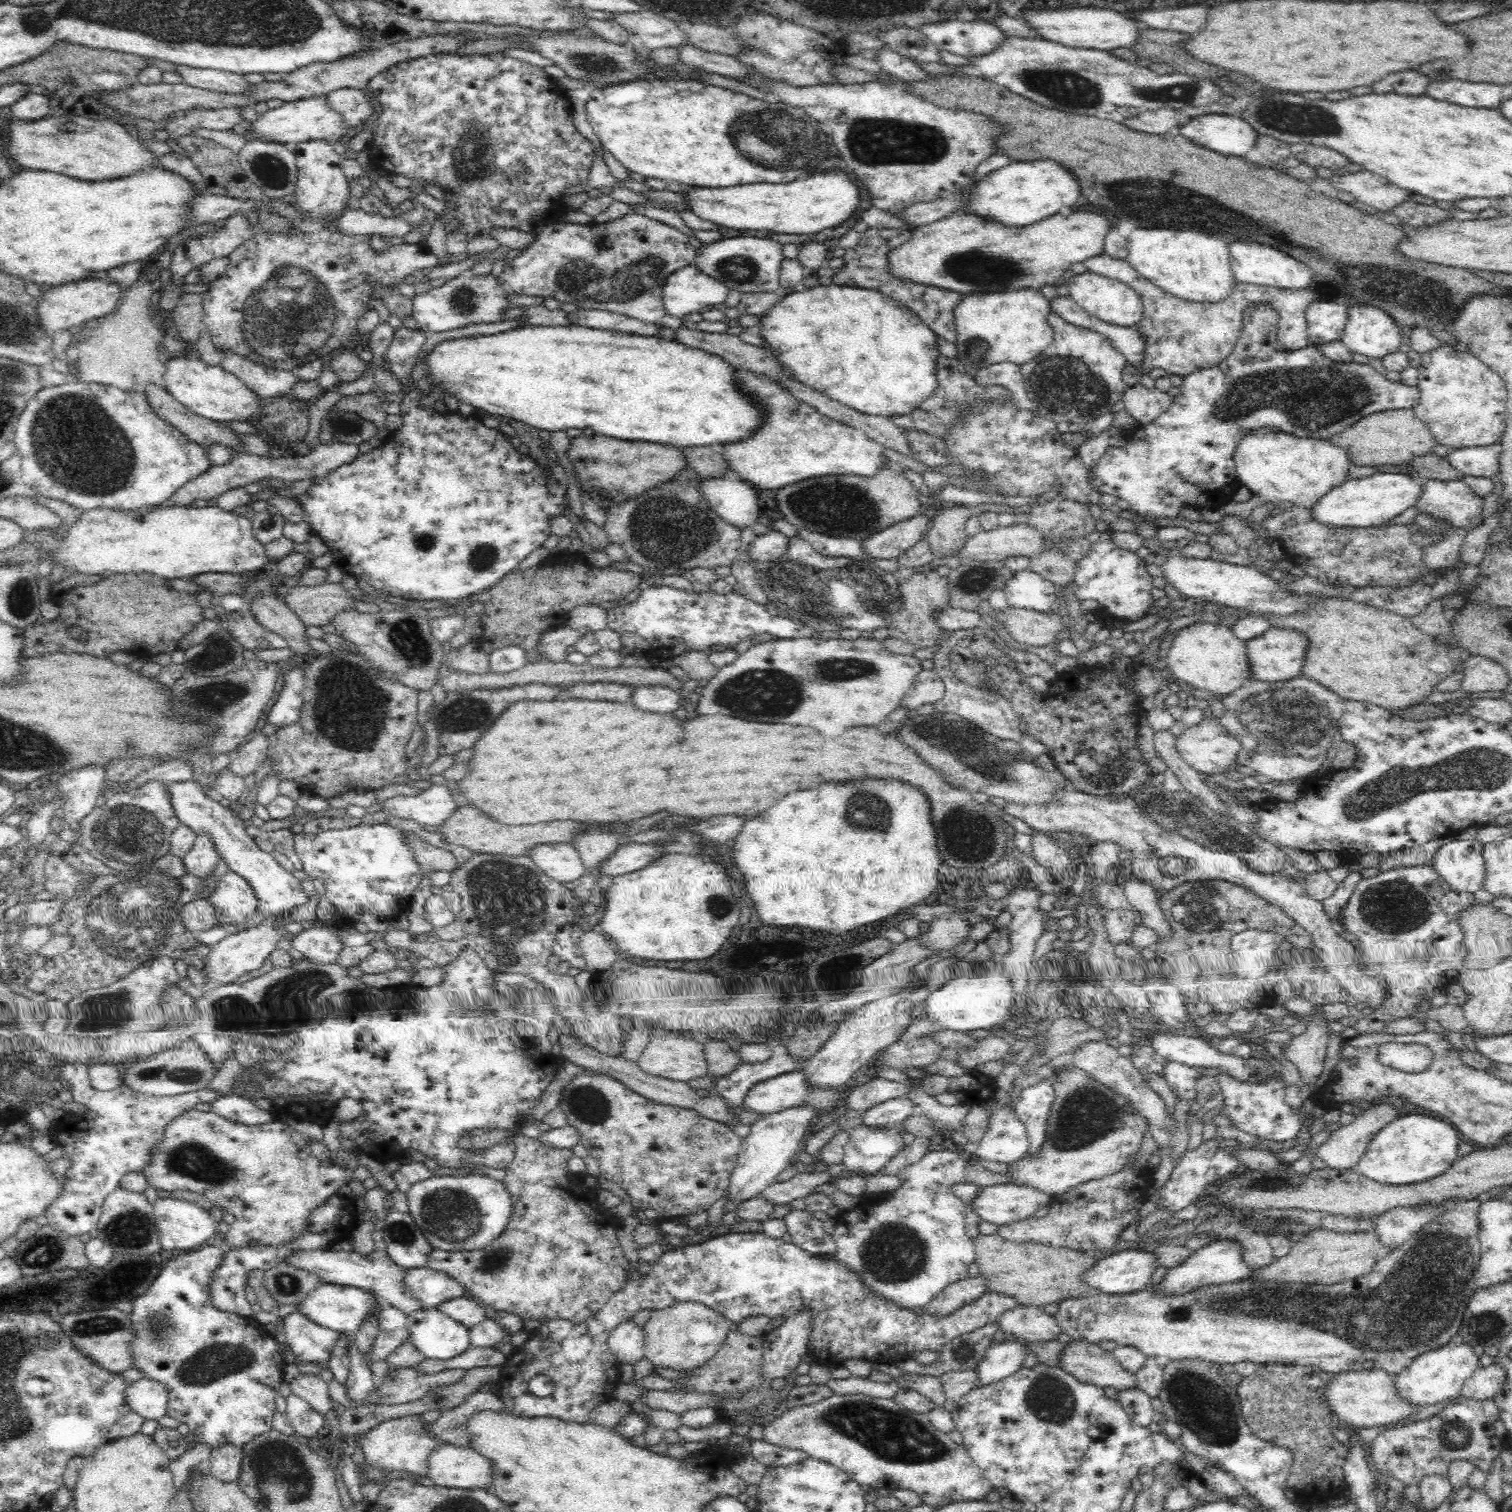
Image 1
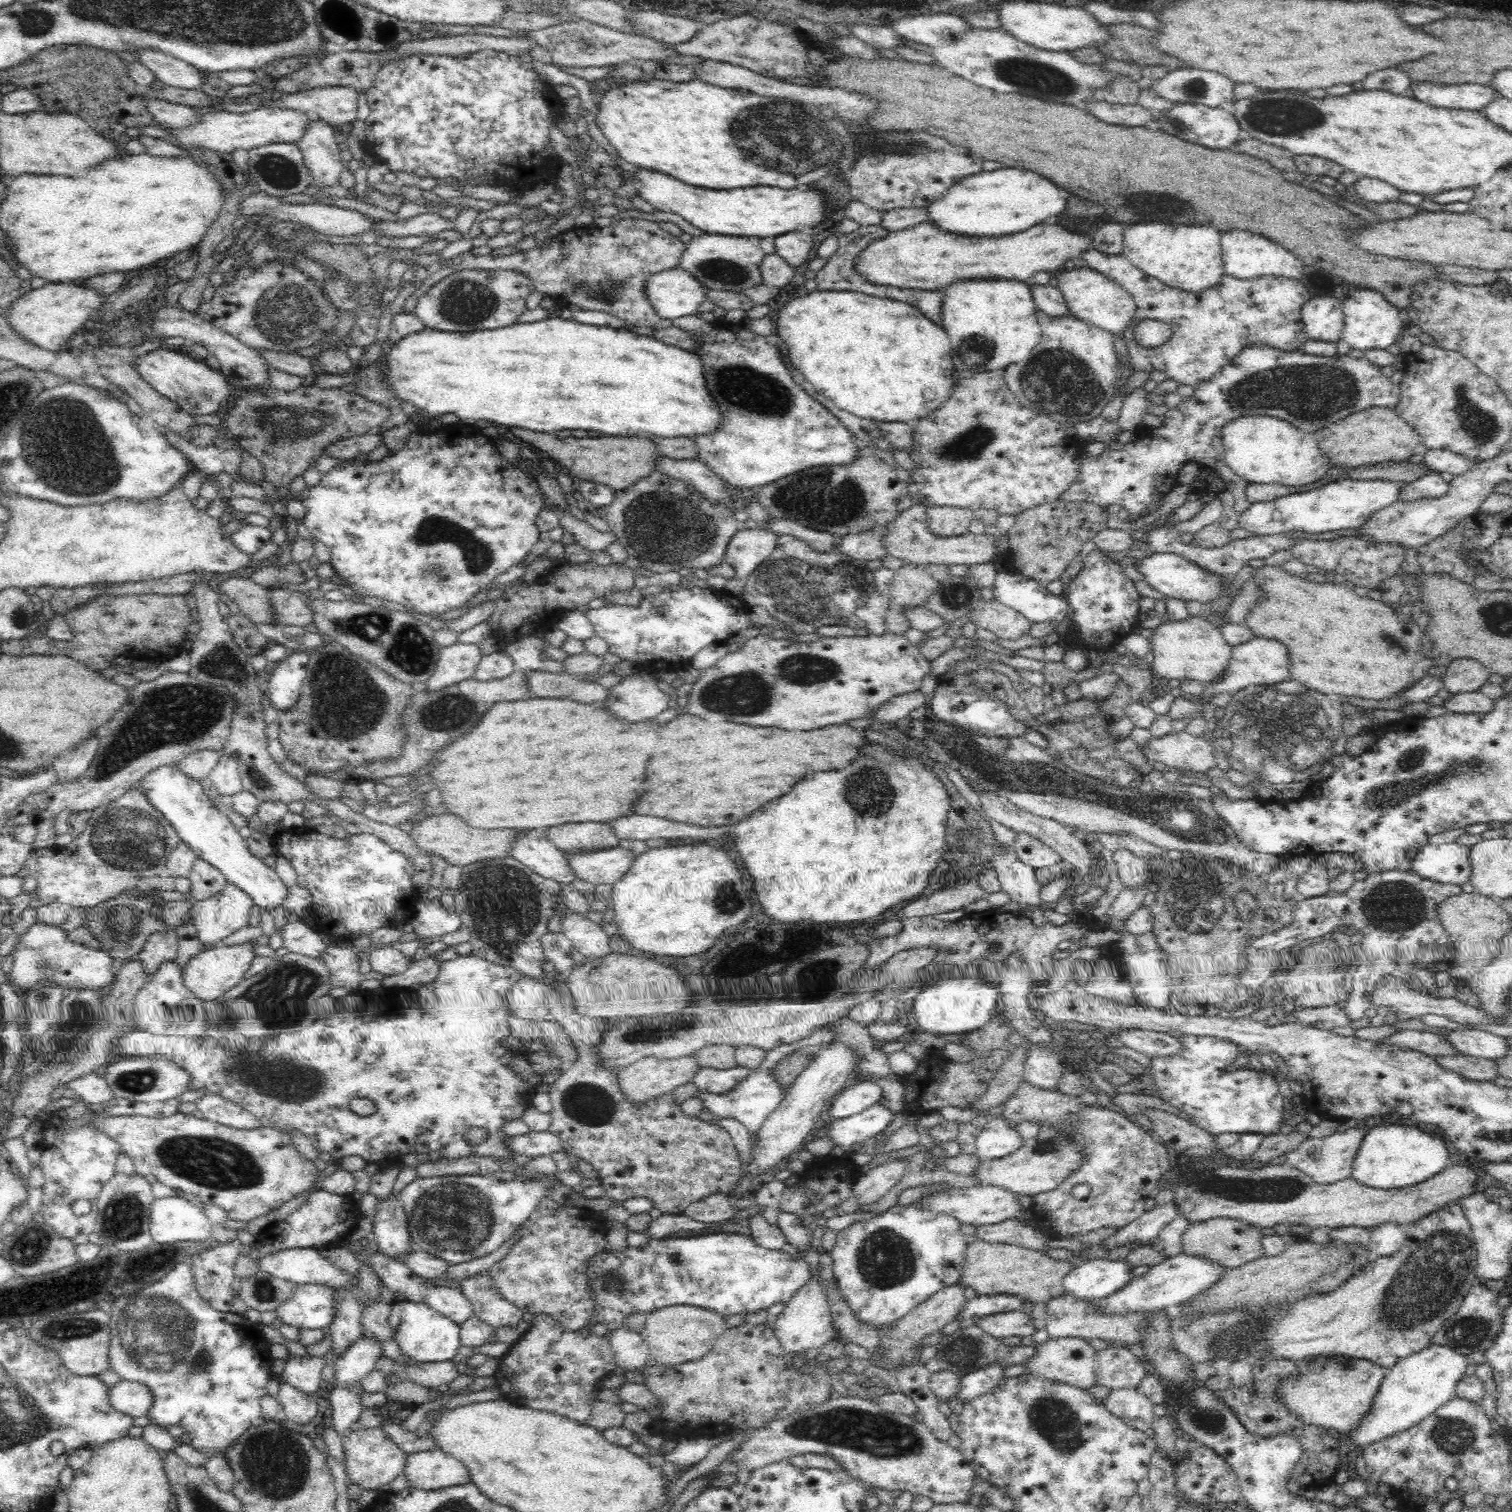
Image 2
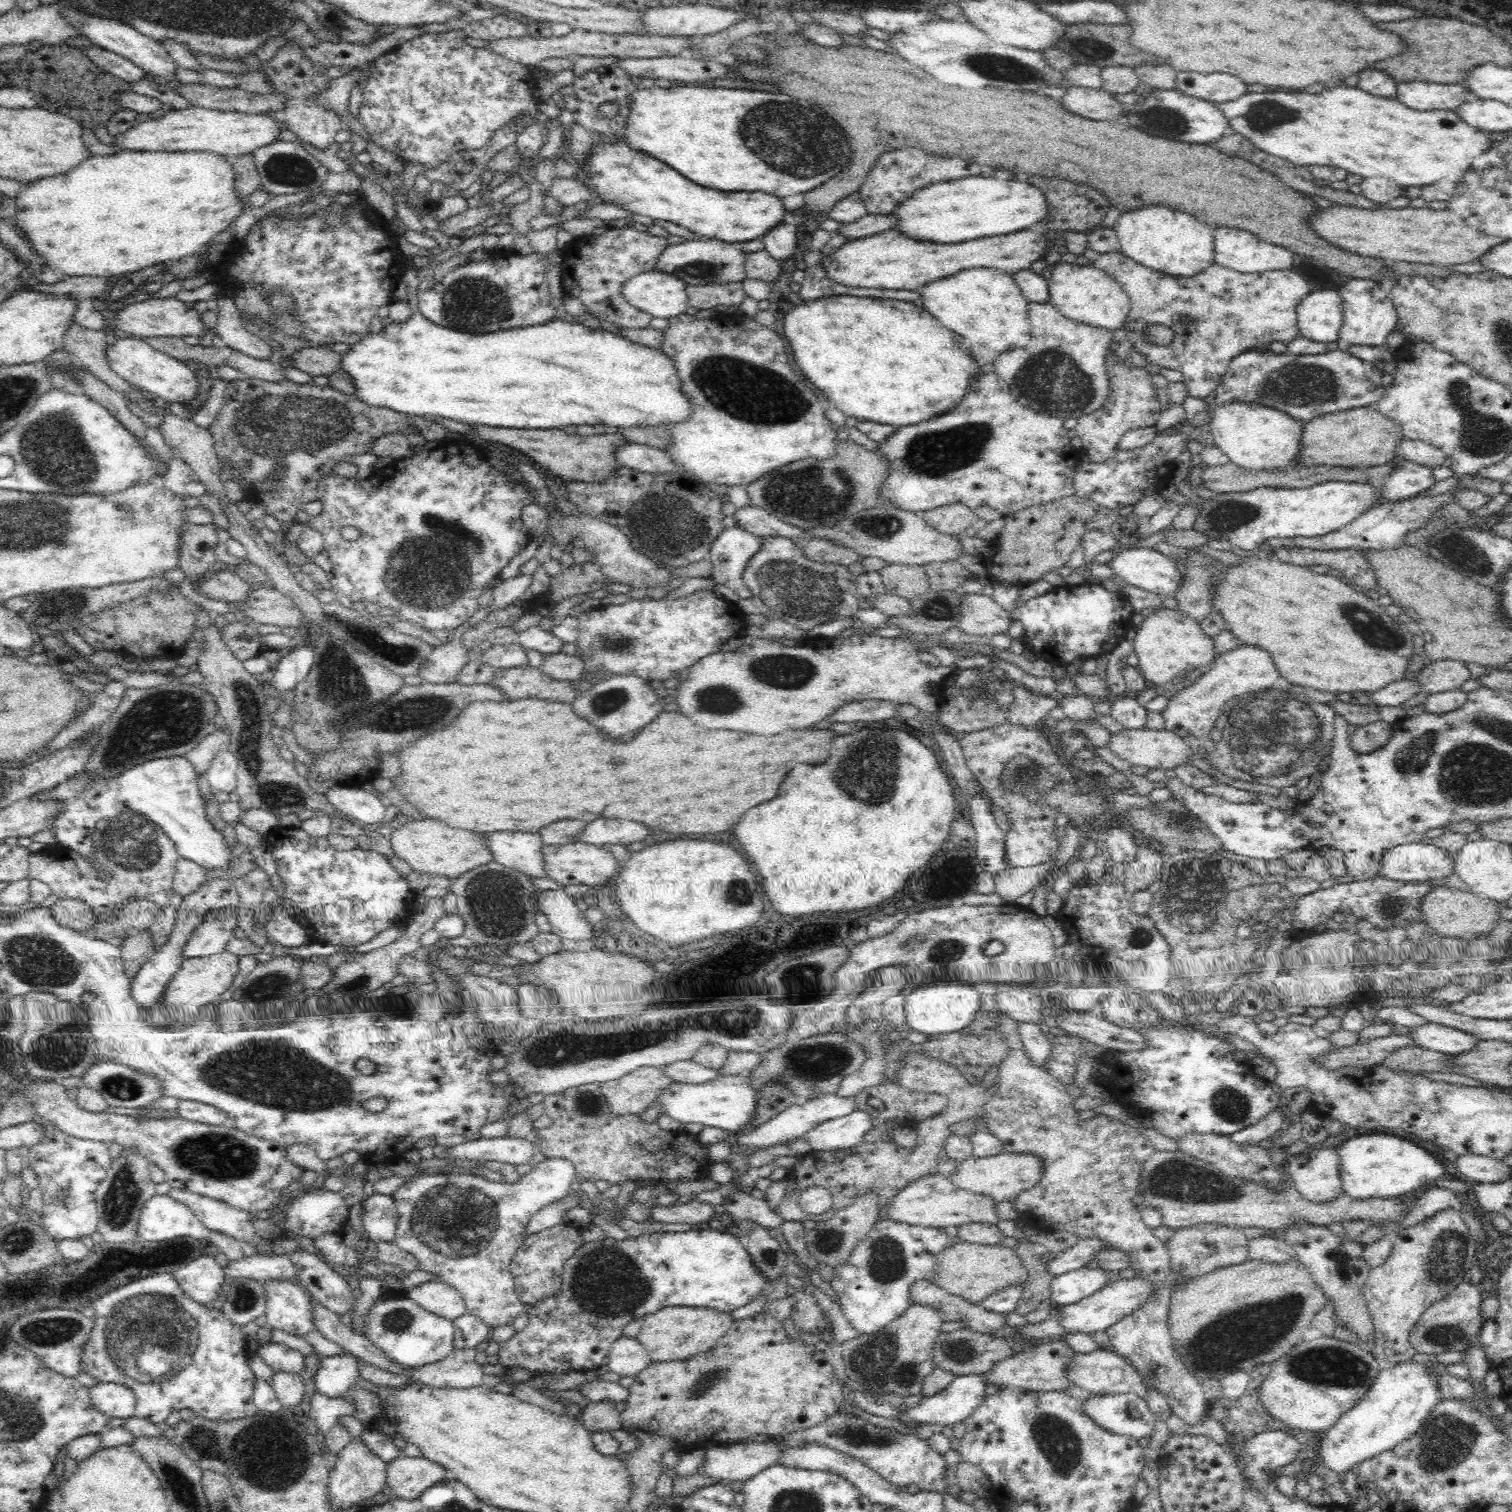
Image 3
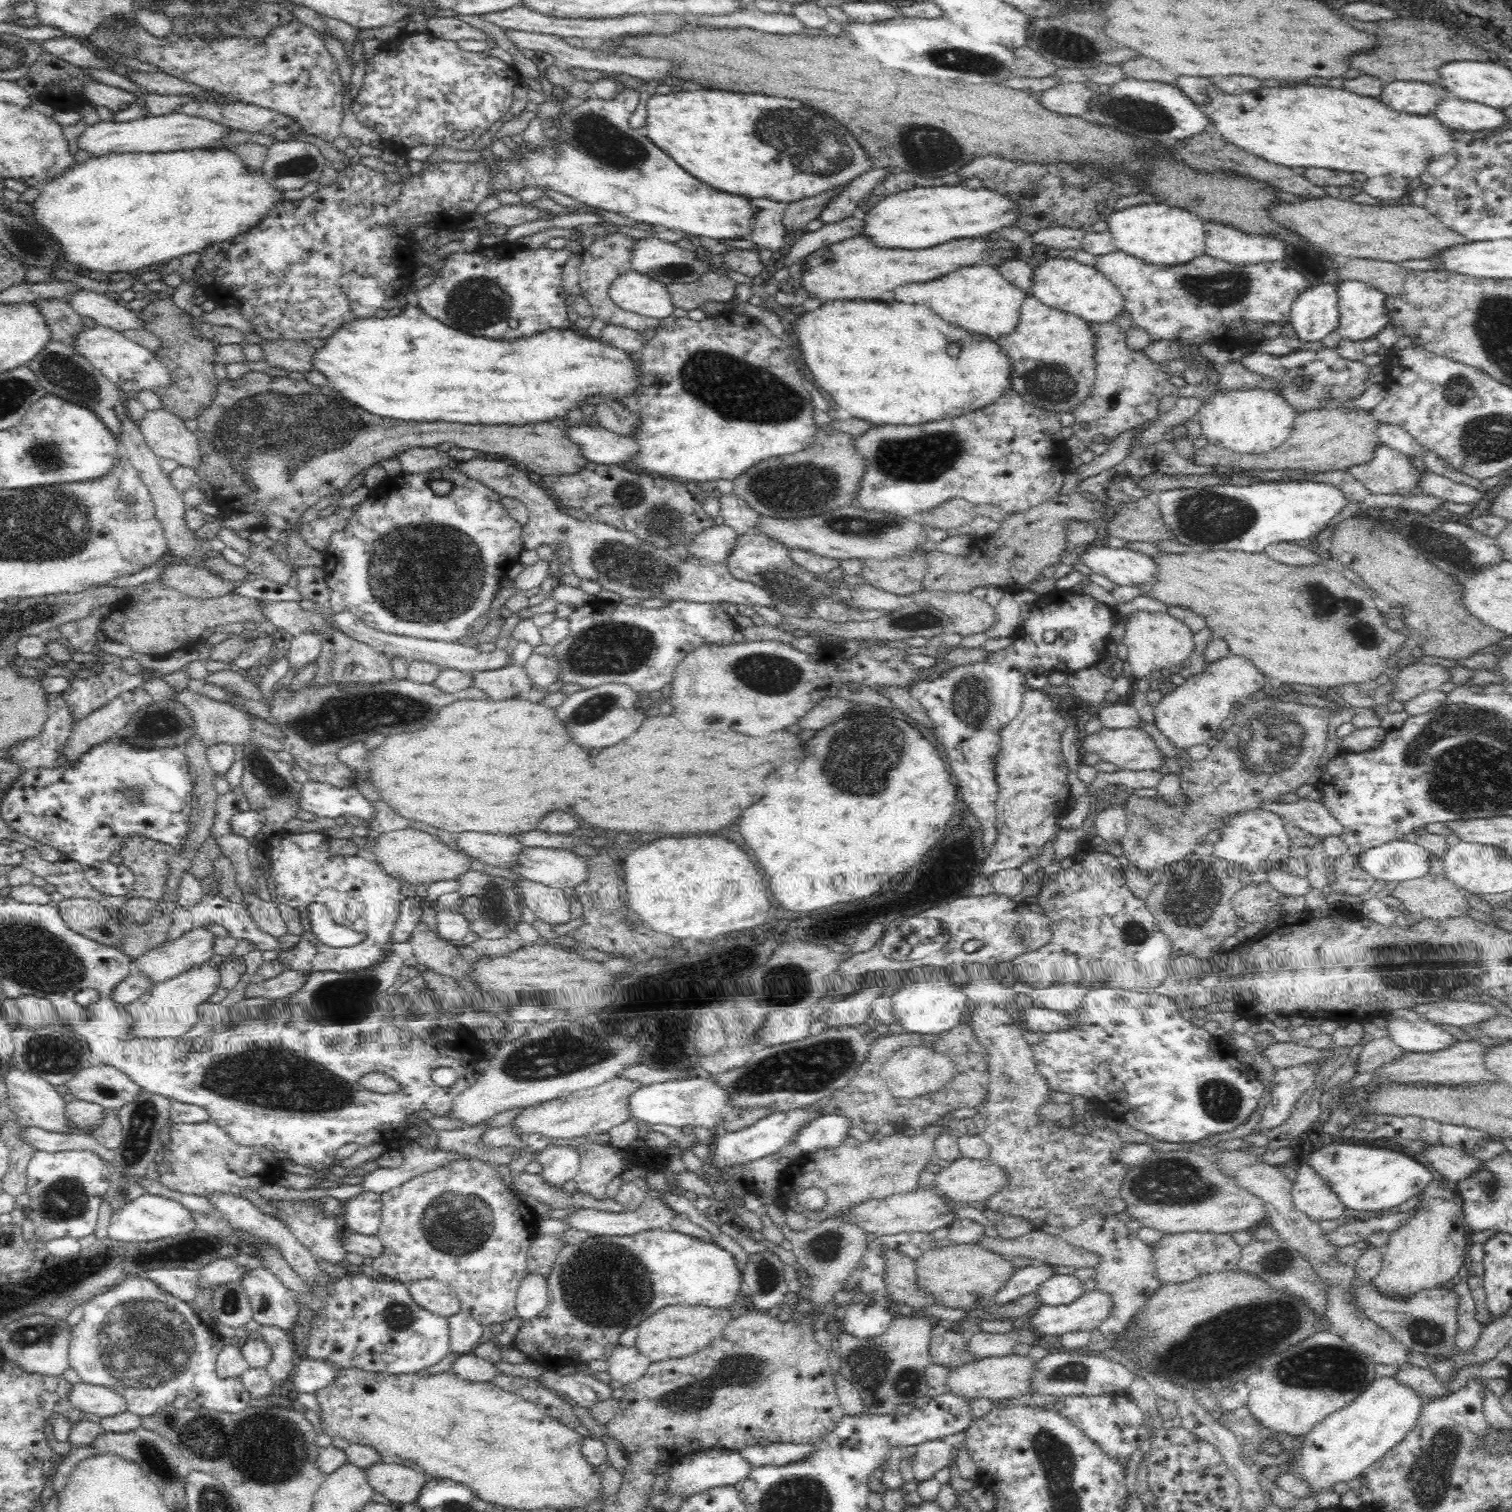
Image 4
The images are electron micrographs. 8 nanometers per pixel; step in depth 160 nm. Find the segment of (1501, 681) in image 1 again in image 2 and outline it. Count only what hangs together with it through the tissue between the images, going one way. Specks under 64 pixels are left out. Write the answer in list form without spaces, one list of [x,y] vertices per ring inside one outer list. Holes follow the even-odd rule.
[[[1450,659],[1442,663],[1446,674],[1440,680],[1452,695],[1477,691],[1489,678],[1490,672],[1474,659]]]

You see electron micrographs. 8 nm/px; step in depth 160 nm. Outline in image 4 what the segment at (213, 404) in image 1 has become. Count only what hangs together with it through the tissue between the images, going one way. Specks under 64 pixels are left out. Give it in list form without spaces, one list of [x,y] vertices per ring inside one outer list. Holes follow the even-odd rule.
[[[94,325],[84,328],[74,336],[72,348],[88,359],[94,369],[100,371],[110,382],[114,383],[123,393],[130,390],[153,390],[156,386],[170,386],[172,379],[168,369],[156,360],[152,351],[135,344],[113,329]]]

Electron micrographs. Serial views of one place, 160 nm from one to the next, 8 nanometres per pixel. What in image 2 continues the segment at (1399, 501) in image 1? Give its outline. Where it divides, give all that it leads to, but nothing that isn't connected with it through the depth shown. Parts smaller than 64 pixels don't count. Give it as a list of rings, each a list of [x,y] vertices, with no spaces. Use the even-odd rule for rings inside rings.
[[[1340,480],[1329,482],[1306,492],[1287,494],[1286,496],[1280,496],[1280,498],[1274,498],[1274,500],[1252,502],[1246,510],[1238,512],[1236,528],[1243,528],[1248,532],[1248,536],[1256,537],[1285,534],[1286,532],[1334,532],[1334,530],[1344,530],[1345,528],[1358,528],[1360,524],[1364,524],[1364,521],[1372,512],[1396,502],[1398,492],[1400,492],[1400,483],[1396,481]]]

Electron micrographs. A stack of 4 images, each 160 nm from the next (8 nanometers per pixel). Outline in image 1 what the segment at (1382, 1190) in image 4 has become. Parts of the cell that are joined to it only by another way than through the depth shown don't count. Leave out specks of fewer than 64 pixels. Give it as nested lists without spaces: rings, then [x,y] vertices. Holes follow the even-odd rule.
[[[1430,1115],[1396,1117],[1372,1136],[1356,1171],[1388,1186],[1414,1185],[1443,1174],[1457,1160],[1460,1136],[1446,1120]]]

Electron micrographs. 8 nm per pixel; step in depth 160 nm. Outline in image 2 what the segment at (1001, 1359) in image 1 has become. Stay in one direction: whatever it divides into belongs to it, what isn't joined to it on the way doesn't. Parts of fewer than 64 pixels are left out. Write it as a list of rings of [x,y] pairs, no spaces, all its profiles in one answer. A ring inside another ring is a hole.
[[[994,1363],[980,1370],[964,1374],[964,1376],[958,1378],[958,1392],[956,1392],[956,1396],[954,1398],[940,1399],[939,1401],[944,1401],[946,1406],[949,1406],[951,1401],[956,1400],[964,1406],[977,1396],[994,1390],[1003,1379],[1002,1371],[1003,1368],[998,1363]]]

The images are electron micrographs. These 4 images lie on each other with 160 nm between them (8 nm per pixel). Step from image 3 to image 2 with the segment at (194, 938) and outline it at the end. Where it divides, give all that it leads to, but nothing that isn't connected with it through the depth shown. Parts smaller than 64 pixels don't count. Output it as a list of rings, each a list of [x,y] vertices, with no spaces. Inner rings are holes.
[[[226,883],[217,895],[190,906],[191,920],[204,950],[221,946],[227,936],[248,924],[253,900],[232,883]]]

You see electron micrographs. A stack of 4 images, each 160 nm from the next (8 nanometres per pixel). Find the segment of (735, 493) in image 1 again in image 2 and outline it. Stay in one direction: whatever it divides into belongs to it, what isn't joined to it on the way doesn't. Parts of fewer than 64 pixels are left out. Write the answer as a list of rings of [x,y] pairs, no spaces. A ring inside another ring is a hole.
[[[658,453],[654,471],[675,480],[692,485],[701,492],[710,502],[719,502],[726,508],[733,510],[732,500],[724,487],[724,482],[708,471],[708,467],[698,459],[670,458]]]

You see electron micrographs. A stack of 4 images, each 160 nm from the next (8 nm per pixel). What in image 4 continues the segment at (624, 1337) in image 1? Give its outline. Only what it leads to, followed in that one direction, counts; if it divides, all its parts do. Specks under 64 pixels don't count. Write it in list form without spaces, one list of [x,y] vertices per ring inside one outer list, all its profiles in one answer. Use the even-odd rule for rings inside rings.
[[[618,1345],[610,1355],[608,1374],[621,1386],[638,1380],[651,1365],[650,1359],[638,1351],[635,1345]]]

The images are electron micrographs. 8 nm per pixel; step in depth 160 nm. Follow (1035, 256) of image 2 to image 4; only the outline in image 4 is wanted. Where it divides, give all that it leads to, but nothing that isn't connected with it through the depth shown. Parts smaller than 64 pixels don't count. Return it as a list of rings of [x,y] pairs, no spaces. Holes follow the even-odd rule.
[[[858,235],[810,254],[801,264],[799,284],[800,289],[808,293],[808,298],[815,298],[820,305],[835,300],[882,301],[900,285],[934,280],[964,266],[994,266],[1001,259],[1016,259],[1013,246],[1016,248],[1001,238],[993,245],[984,243],[980,238],[972,238],[950,240],[919,250],[889,250],[872,246],[868,237]],[[986,250],[992,254],[987,254]]]

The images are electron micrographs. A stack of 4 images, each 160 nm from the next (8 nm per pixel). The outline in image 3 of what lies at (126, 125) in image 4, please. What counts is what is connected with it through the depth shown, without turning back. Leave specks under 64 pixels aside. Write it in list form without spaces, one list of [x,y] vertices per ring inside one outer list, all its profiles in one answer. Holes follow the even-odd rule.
[[[186,105],[180,110],[172,109],[160,118],[148,118],[146,121],[136,122],[126,132],[113,136],[114,141],[110,145],[117,146],[122,151],[182,153],[204,150],[233,159],[276,141],[280,130],[278,122],[264,114],[208,110]]]

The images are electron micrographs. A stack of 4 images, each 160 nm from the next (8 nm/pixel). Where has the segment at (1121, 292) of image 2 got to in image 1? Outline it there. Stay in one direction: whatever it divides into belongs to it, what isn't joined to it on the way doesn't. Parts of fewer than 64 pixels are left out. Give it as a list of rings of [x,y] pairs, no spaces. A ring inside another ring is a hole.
[[[1085,271],[1075,274],[1066,283],[1068,294],[1072,297],[1072,300],[1088,314],[1098,317],[1102,322],[1114,326],[1129,327],[1136,325],[1140,322],[1140,318],[1142,318],[1142,301],[1140,295],[1123,281]]]

